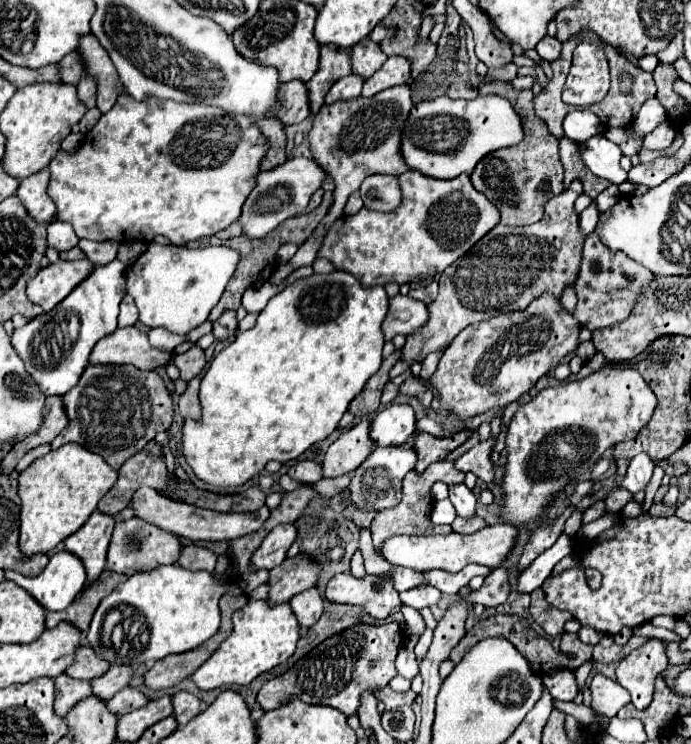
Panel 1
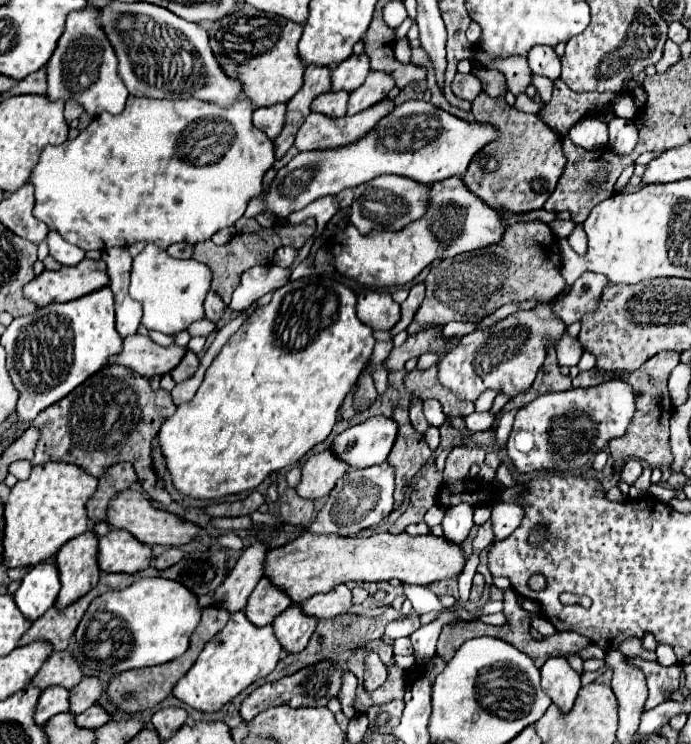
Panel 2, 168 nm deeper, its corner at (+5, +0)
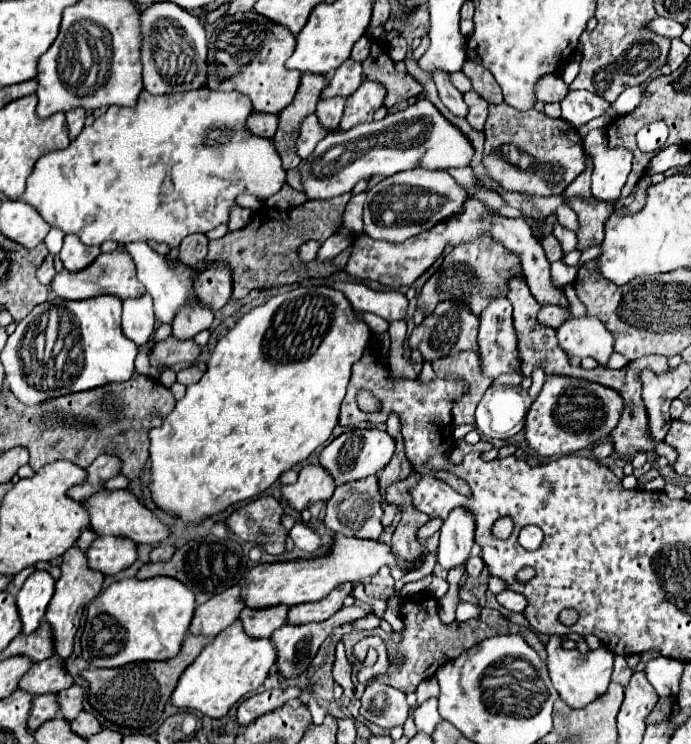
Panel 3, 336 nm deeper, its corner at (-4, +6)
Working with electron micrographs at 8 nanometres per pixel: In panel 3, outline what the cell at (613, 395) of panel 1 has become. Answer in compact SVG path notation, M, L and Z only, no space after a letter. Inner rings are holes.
M549 375L545 377L543 389L527 413L525 437L529 441L529 447L541 457L571 455L609 437L609 433L619 423L621 409L621 395L609 387L583 379Z

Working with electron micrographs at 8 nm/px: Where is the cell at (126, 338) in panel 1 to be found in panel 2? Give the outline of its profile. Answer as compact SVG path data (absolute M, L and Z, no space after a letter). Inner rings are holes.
M134 333L124 339L122 351L114 355L110 363L124 365L134 373L150 379L154 375L164 375L172 371L184 357L184 353L186 353L184 347L178 347L178 345L160 347L150 337Z

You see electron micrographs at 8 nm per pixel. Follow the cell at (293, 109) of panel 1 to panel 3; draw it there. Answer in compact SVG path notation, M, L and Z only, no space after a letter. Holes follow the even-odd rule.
M251 113L247 117L247 129L257 135L257 137L265 137L271 139L277 131L277 115L267 115L267 113Z

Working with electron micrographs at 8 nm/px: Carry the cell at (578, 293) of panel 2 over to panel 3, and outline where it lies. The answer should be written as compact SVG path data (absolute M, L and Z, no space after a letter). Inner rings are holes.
M543 307L539 313L537 313L537 321L541 327L551 327L551 329L557 329L563 319L567 317L567 311L561 309L561 307Z

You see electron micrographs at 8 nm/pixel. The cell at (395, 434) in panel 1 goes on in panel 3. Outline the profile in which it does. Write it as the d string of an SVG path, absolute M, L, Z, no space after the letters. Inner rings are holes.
M353 429L345 431L337 439L333 439L319 455L319 465L333 477L335 485L345 485L349 481L359 481L369 475L377 475L393 457L395 441L385 433L377 429Z

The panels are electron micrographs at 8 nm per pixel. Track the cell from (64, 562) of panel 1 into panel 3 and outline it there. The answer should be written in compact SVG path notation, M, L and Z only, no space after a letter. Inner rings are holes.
M35 571L27 577L21 591L17 593L17 609L23 625L21 635L29 635L39 627L53 593L55 579L47 571Z

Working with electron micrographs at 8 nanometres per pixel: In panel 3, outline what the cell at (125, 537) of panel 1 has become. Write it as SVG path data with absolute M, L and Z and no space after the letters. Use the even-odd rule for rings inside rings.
M97 537L85 551L87 565L103 575L117 575L137 559L133 541L123 537Z

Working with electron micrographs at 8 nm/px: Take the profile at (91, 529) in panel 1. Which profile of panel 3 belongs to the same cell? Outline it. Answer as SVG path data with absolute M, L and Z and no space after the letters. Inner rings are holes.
M71 547L65 555L63 555L63 565L61 565L61 579L55 585L55 595L51 599L51 605L47 605L47 613L45 613L45 621L49 621L51 631L53 631L53 649L57 657L69 659L73 653L73 639L75 633L79 629L79 621L83 615L83 607L97 597L97 593L103 587L103 575L99 571L91 571L87 567L87 557L79 547Z

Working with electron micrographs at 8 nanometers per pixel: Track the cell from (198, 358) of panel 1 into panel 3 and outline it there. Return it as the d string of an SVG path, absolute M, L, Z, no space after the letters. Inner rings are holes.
M195 363L195 365L187 367L187 369L177 371L177 381L183 383L183 385L193 385L193 383L197 383L203 377L205 369L207 369L205 363Z

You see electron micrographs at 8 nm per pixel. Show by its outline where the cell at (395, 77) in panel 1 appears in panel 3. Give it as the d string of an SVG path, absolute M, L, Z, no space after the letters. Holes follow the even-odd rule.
M365 81L351 97L347 97L339 129L347 131L357 123L371 121L373 113L383 105L383 99L385 99L385 89L379 83Z

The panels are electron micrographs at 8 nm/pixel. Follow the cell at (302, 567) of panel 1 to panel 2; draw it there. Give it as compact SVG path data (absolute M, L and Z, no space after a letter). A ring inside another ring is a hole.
M262 577L256 589L250 593L244 613L254 625L262 627L272 623L274 617L290 605L292 605L292 599L280 587L274 587L274 583L270 583L268 577Z

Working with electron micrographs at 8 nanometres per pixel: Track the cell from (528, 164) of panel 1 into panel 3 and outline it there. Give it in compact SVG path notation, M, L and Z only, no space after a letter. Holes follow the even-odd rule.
M505 103L489 105L485 123L483 165L487 173L507 191L525 195L561 195L571 181L585 169L583 137L565 119L549 119L535 109L517 111Z

